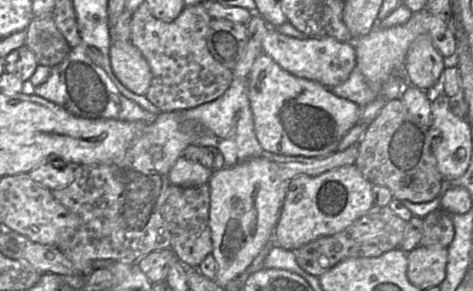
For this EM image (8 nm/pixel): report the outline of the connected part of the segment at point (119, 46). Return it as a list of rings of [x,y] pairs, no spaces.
[[[113,40],[109,57],[111,68],[119,81],[131,92],[146,95],[152,72],[140,50],[130,40]]]

